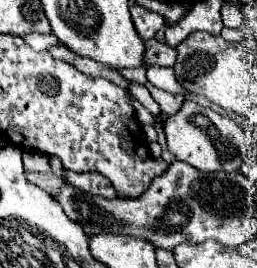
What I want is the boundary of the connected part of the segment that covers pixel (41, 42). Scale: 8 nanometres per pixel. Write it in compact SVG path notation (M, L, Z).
M24 34L22 38L24 38L24 40L30 44L30 48L34 48L34 50L50 50L52 46L58 44L56 36L52 36L52 34L48 34L48 36L40 36L40 34Z

